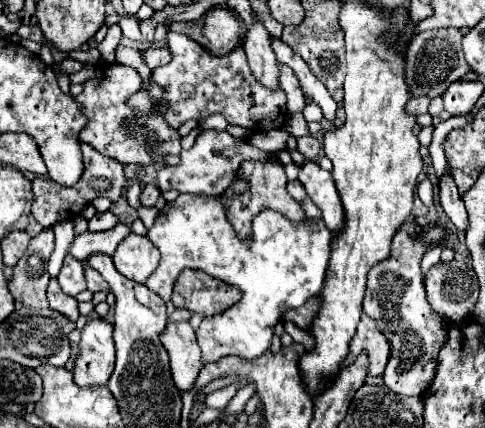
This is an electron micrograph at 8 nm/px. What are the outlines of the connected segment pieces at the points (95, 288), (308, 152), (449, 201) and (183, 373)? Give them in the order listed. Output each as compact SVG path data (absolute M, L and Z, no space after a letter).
M86 268L86 282L88 282L90 292L110 292L108 282L92 268Z
M302 136L302 138L298 138L298 152L302 152L308 160L314 160L314 158L318 158L318 154L320 154L320 142L314 138L314 136Z
M446 172L446 176L440 180L440 202L442 202L442 208L444 208L444 212L448 214L450 222L452 222L458 230L466 232L466 228L468 228L468 214L466 214L466 208L464 208L462 198L460 198L460 194L458 194L458 188L456 188L456 184L452 182L452 176L450 176L448 172Z
M168 322L160 334L160 342L168 350L174 384L182 392L192 390L196 376L202 370L194 328L188 322Z

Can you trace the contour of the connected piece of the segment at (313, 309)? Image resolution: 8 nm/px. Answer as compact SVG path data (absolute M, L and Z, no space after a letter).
M312 296L312 300L308 300L308 304L284 312L284 320L286 320L286 322L290 320L290 322L294 322L298 328L308 330L310 324L312 324L312 320L316 318L316 312L320 310L320 304L322 304L322 300L320 300L318 296Z

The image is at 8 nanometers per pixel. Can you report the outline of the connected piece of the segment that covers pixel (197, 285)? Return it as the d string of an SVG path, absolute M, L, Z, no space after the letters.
M182 272L174 284L172 302L176 308L188 308L204 316L214 316L240 300L236 286L224 284L206 272Z

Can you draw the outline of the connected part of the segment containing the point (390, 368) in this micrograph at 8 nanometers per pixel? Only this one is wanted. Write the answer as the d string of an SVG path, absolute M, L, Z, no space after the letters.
M400 228L392 238L392 252L386 260L372 266L368 272L364 312L378 322L378 328L386 334L392 356L384 370L384 384L400 396L420 396L436 374L436 354L446 342L444 322L426 300L426 290L420 274L420 260L426 246L414 242L406 230Z

